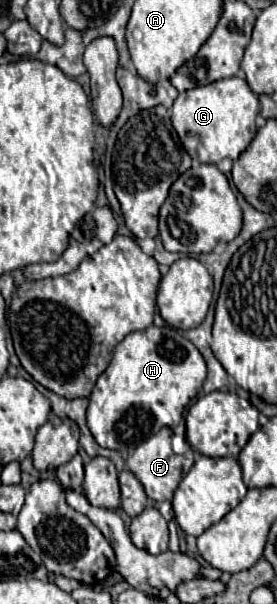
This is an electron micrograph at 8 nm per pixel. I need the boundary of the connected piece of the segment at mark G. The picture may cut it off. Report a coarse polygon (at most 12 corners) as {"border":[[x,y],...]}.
{"border":[[240,76],[180,92],[172,126],[200,162],[236,160],[258,94]]}

